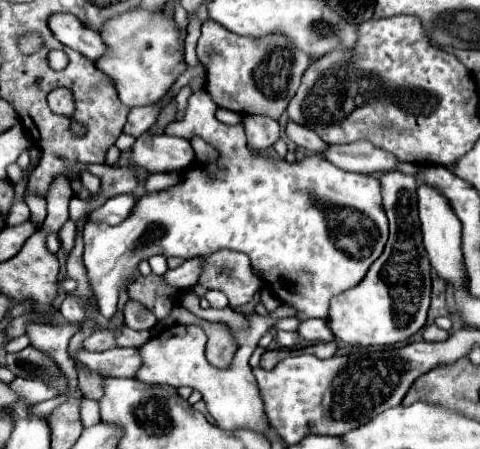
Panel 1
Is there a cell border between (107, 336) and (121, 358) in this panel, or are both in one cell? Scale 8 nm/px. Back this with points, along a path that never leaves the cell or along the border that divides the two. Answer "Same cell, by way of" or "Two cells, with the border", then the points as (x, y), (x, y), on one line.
Two cells, with the border (84, 348), (87, 351), (103, 352), (108, 351), (109, 349), (117, 348), (118, 346)

